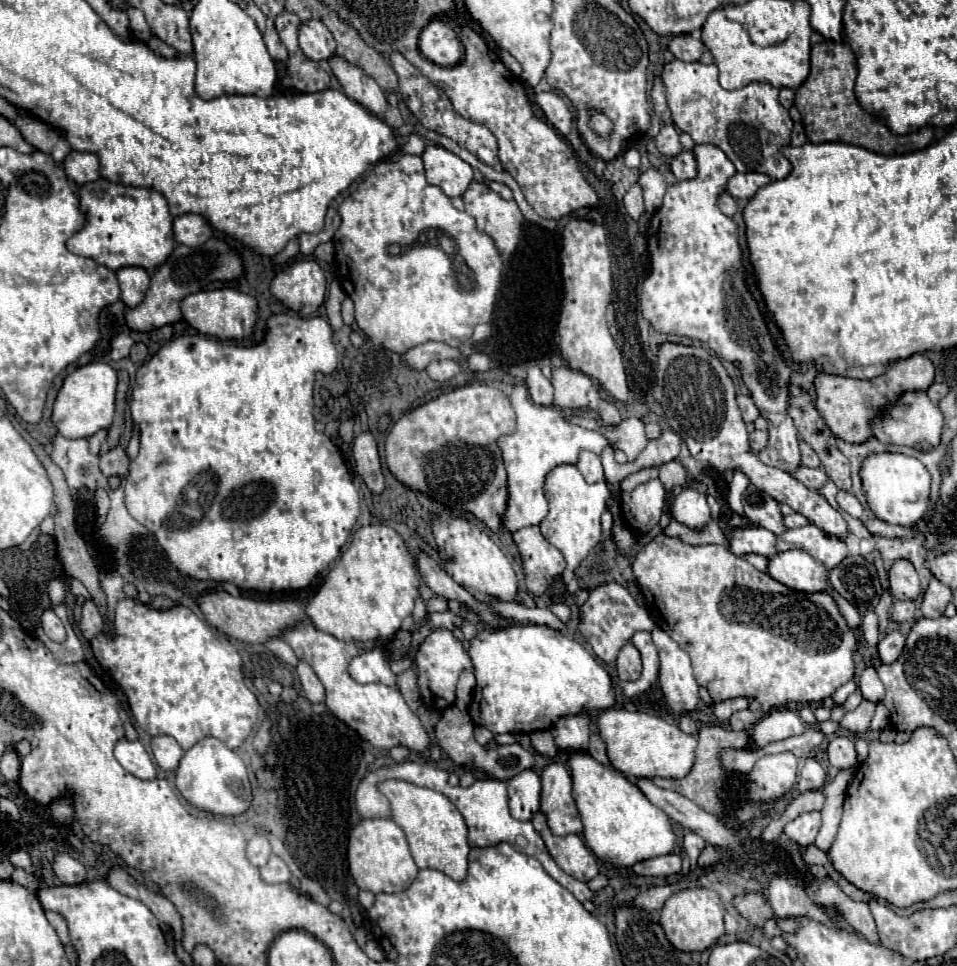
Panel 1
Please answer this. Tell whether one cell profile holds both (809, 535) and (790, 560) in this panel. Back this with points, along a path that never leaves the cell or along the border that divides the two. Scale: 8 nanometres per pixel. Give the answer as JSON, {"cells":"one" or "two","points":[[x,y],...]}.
{"cells":"two","points":[[778,552],[788,551],[789,549],[803,549],[803,551],[807,551],[809,555],[812,555],[829,570]]}

